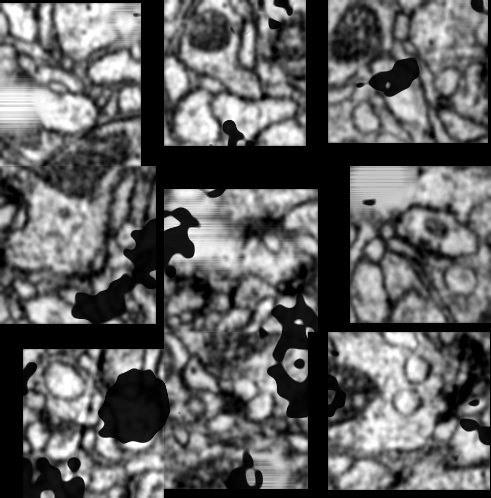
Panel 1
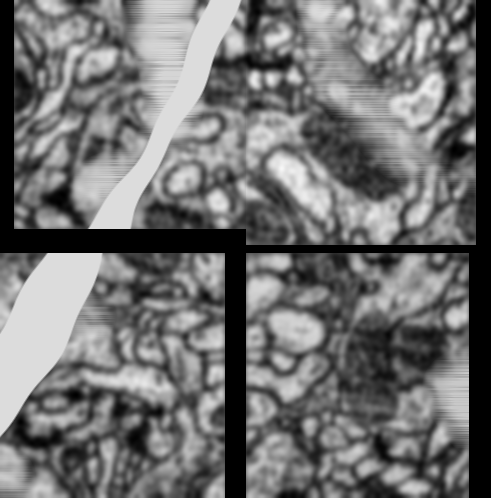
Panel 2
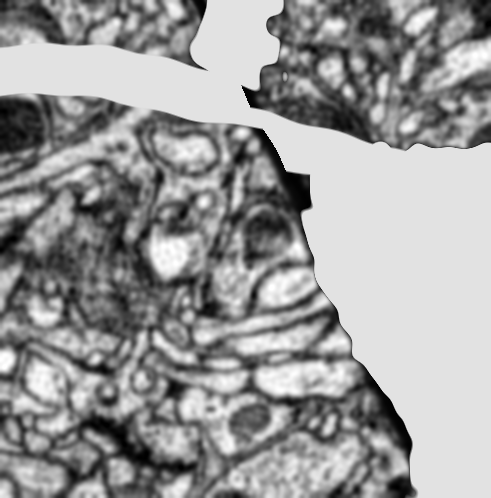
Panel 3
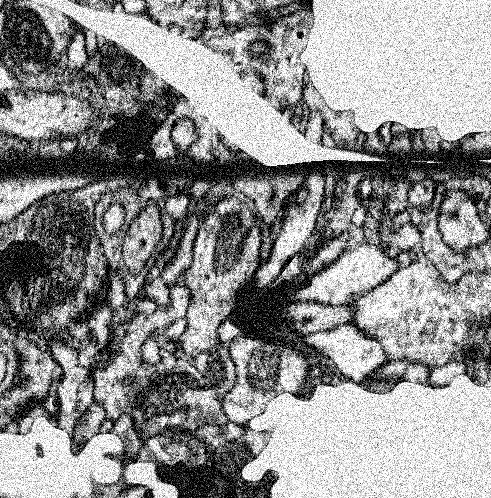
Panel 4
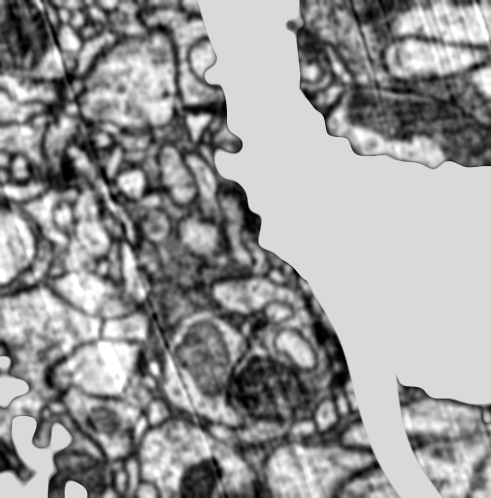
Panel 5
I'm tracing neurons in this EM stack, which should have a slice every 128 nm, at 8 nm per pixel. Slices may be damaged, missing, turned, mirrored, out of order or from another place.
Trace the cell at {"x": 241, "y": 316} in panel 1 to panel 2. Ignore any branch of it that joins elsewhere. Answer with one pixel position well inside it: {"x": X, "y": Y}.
{"x": 93, "y": 466}

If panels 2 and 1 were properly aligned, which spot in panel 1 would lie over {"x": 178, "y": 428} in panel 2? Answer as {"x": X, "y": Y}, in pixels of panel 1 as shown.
{"x": 486, "y": 245}

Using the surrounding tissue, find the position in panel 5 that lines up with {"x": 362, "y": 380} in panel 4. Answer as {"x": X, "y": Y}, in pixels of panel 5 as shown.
{"x": 117, "y": 394}

